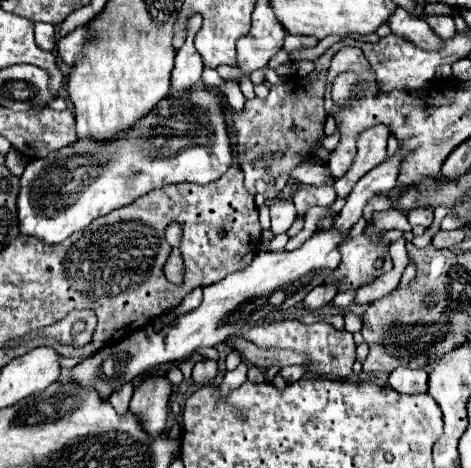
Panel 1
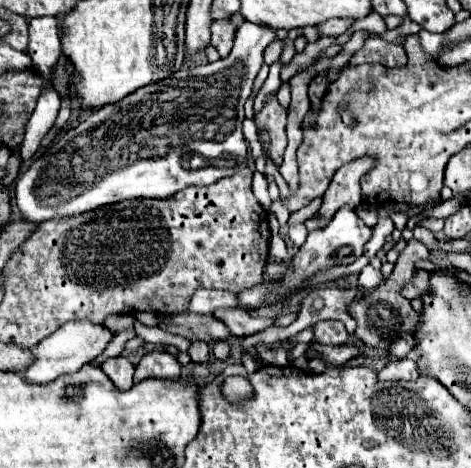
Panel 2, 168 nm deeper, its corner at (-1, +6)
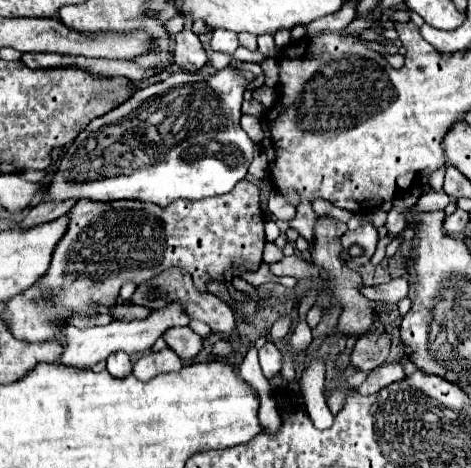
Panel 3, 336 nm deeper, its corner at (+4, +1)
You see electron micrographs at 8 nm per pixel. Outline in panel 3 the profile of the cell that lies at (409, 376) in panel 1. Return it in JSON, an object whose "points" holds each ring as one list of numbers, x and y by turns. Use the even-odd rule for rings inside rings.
{"points":[[385,363,385,365,381,365,381,367,375,367,375,369,367,375,367,379,363,381,363,385,359,387,359,393,363,393,363,395,373,395,373,393,381,391,383,387,387,387,387,385,391,385,391,383,395,383,395,381,401,381,401,379,405,379,405,377,407,377,407,375,405,375,405,369,403,369,401,363]]}

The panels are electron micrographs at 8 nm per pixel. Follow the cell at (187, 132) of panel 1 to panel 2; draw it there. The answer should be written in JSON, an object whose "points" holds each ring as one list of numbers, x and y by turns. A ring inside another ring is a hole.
{"points":[[244,22,238,32,236,32,236,40,234,40,234,48,232,52,218,60,218,62,212,62,212,64,206,64,206,66,194,66,194,68,180,68,178,72,170,74,168,78,160,80,160,82,154,82,154,84,148,84,148,86,142,86,140,90,134,90,132,94,128,94,126,98,114,102,114,104,108,104,108,106,102,106,102,110,94,110,82,124,78,124,76,128,60,134,56,142,52,142,48,146,48,150,18,178,16,182,16,204,22,212,22,216,26,220,34,220,34,222,44,222,44,220,50,220,50,218,56,218,56,216,74,216,74,214,82,214,82,212,88,212,88,210,94,210,94,208,100,208,104,204,114,204,114,202,120,202,120,200,128,200,128,198,170,198,174,196,176,192,184,190,186,186,210,186,222,178,228,178,236,172,240,172,246,164,248,164,248,144,244,140,244,134,242,134,242,122,244,122,244,102,248,100,250,92,252,92,252,84,264,64,262,60,262,52,264,48,274,42,274,30,268,28,268,26,258,26,258,24,250,24,250,22],[226,156,226,166,218,166,218,160]]}

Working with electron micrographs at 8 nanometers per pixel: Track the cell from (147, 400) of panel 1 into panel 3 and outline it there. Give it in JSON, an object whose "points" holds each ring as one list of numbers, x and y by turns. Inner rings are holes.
{"points":[[163,349,159,353,147,353,133,365,133,375,139,381,149,381,159,373,179,371,183,367,179,355,171,349]]}

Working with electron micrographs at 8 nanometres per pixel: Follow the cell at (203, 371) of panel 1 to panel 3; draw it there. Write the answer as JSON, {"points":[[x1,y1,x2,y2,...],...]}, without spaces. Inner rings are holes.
{"points":[[173,327,171,331,165,331,163,339,167,345,187,363,191,361,203,347,203,341,199,335,195,335,189,327]]}

